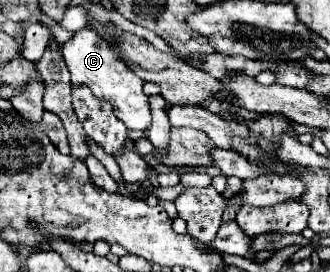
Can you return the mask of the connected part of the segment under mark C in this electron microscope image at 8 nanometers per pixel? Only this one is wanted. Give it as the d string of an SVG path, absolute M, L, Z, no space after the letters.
M79 29L75 35L59 43L59 51L63 55L63 61L67 65L67 71L71 75L71 85L87 85L97 99L105 99L107 103L113 105L113 113L117 119L121 119L129 129L147 129L151 125L151 111L149 111L149 97L143 93L143 79L133 75L127 65L123 63L121 55L109 47L93 29Z

